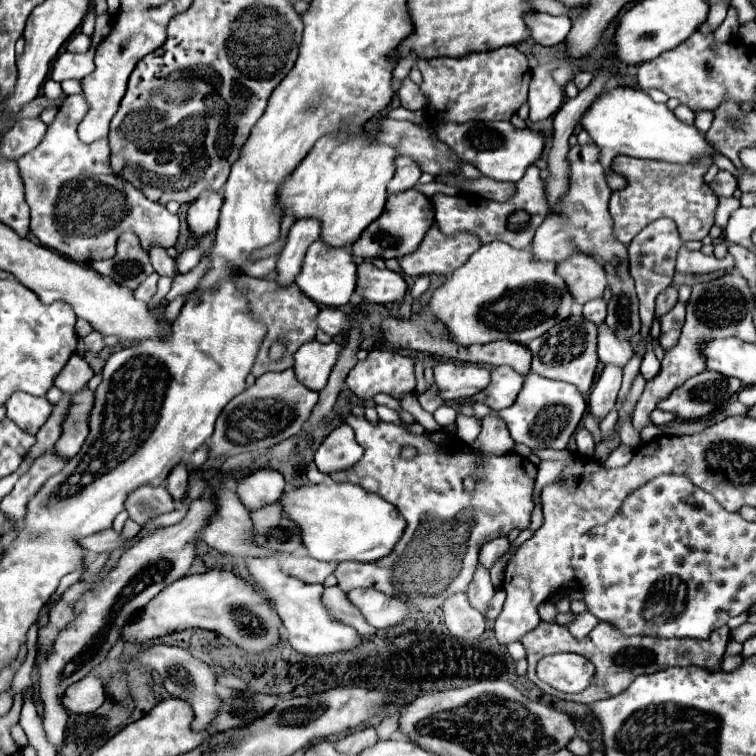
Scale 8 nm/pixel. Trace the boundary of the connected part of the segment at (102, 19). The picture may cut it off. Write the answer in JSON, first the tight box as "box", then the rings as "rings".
{"box":[92,14,110,44],"rings":[[[100,14],[100,16],[96,18],[96,30],[94,30],[94,38],[92,38],[92,42],[98,44],[100,38],[108,34],[108,30],[110,30],[110,14]]]}

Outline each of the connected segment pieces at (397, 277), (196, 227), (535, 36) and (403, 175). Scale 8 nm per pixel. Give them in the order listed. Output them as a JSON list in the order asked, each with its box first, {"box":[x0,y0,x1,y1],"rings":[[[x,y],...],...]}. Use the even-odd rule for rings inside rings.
[{"box":[356,262,406,302],"rings":[[[362,262],[358,266],[358,286],[356,292],[364,296],[368,302],[402,302],[406,296],[406,280],[402,274],[392,272],[388,268],[378,270],[370,262]]]},{"box":[188,192,224,238],"rings":[[[202,192],[196,202],[190,204],[188,208],[188,226],[194,238],[200,238],[208,234],[210,230],[216,228],[218,224],[218,214],[220,214],[220,204],[224,202],[222,192]]]},{"box":[526,12,572,46],"rings":[[[540,12],[526,16],[526,24],[532,32],[532,40],[544,46],[556,46],[564,42],[572,28],[572,20],[568,16],[552,16]]]},{"box":[388,156,422,194],"rings":[[[398,156],[396,158],[396,172],[394,172],[392,180],[388,182],[388,194],[400,194],[400,192],[414,188],[420,174],[422,172],[420,172],[420,168],[416,168],[416,162],[412,158]]]}]

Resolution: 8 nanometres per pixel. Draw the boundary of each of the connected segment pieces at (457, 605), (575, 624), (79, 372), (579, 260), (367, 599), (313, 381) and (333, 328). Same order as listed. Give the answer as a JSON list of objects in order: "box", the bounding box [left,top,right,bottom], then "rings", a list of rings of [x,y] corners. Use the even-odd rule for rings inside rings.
[{"box":[442,592,486,640],"rings":[[[458,592],[446,598],[442,604],[442,610],[444,610],[444,622],[456,638],[472,640],[472,638],[482,636],[486,618],[468,604],[466,594]]]},{"box":[568,612,598,638],"rings":[[[582,612],[582,614],[574,614],[574,620],[568,626],[568,632],[576,638],[584,638],[594,626],[598,624],[598,620],[590,614],[590,612]]]},{"box":[56,354,94,394],"rings":[[[74,354],[72,360],[66,364],[66,368],[56,378],[56,386],[62,392],[70,392],[72,394],[72,392],[78,392],[80,388],[84,388],[92,376],[94,376],[94,372],[86,364],[86,360],[82,356]]]},{"box":[556,252,608,304],"rings":[[[574,252],[564,262],[558,262],[556,274],[564,278],[572,298],[578,300],[578,304],[602,298],[604,288],[608,286],[602,264],[596,262],[594,256],[588,256],[584,252]]]},{"box":[348,588,410,628],"rings":[[[374,588],[352,590],[348,592],[348,598],[352,600],[352,604],[360,608],[364,618],[374,628],[388,628],[388,626],[400,624],[410,614],[410,606],[406,602],[392,598],[384,592],[378,592]],[[392,600],[394,600],[394,608],[392,608]]]},{"box":[294,340,340,390],"rings":[[[312,340],[310,344],[304,344],[294,354],[294,372],[296,378],[310,390],[322,390],[328,382],[328,376],[338,360],[340,344],[320,344],[318,340]]]},{"box":[316,308,350,336],"rings":[[[320,308],[318,316],[316,316],[316,324],[322,332],[326,332],[330,336],[344,334],[350,328],[348,316],[336,308]]]}]

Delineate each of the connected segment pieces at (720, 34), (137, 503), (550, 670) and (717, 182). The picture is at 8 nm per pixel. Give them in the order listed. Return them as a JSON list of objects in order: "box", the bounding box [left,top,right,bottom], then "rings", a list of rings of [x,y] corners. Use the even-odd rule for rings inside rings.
[{"box":[714,6,738,44],"rings":[[[730,6],[728,8],[728,14],[726,14],[726,20],[720,24],[720,28],[714,32],[714,40],[718,44],[722,42],[728,42],[734,38],[734,34],[738,32],[738,20],[736,20],[736,10]]]},{"box":[126,486,174,526],"rings":[[[140,486],[136,492],[132,492],[126,500],[126,510],[134,522],[144,526],[148,520],[172,512],[174,510],[174,500],[168,494],[164,486],[152,488],[152,486]]]},{"box":[538,654,592,692],"rings":[[[552,654],[538,662],[538,678],[560,692],[582,692],[592,672],[592,662],[580,654]]]},{"box":[710,172,738,198],"rings":[[[718,172],[716,178],[710,182],[710,190],[712,190],[718,198],[722,198],[722,196],[732,196],[734,190],[736,190],[736,186],[738,186],[738,182],[736,182],[736,178],[734,178],[730,172]]]}]

